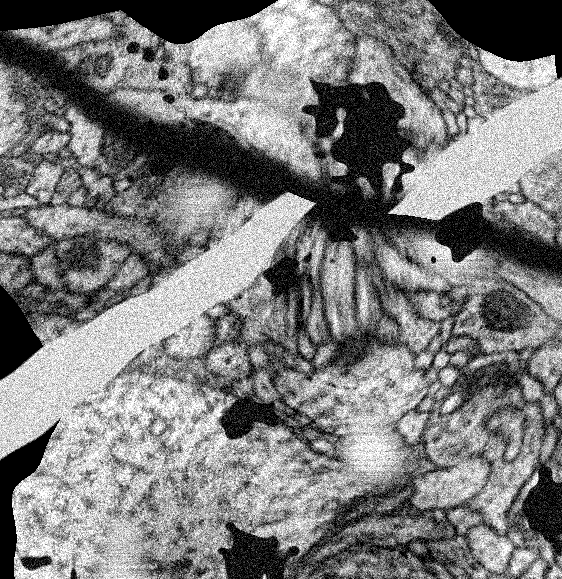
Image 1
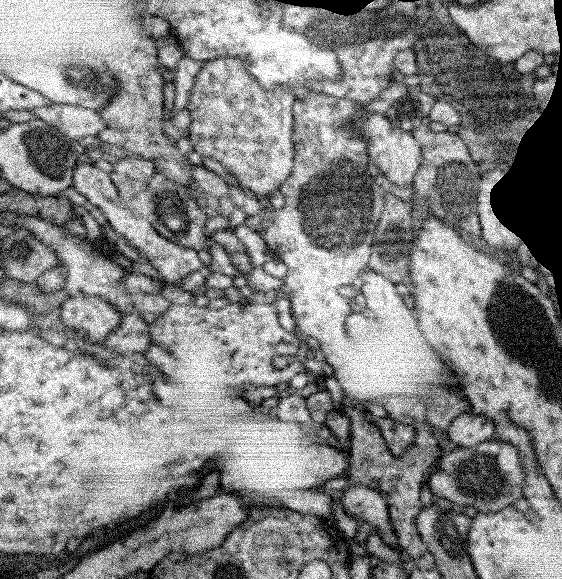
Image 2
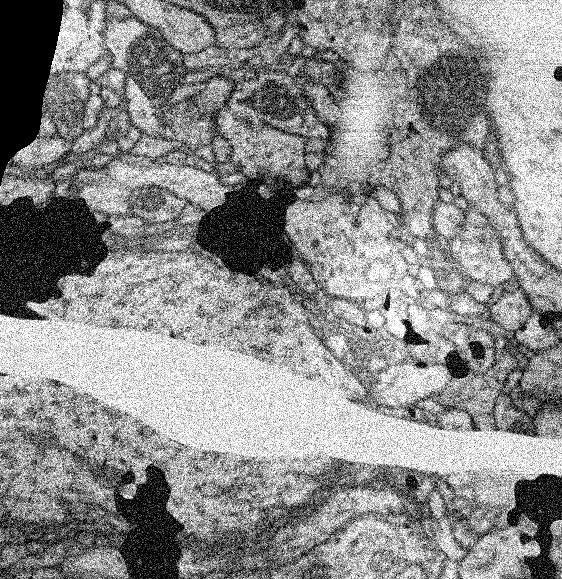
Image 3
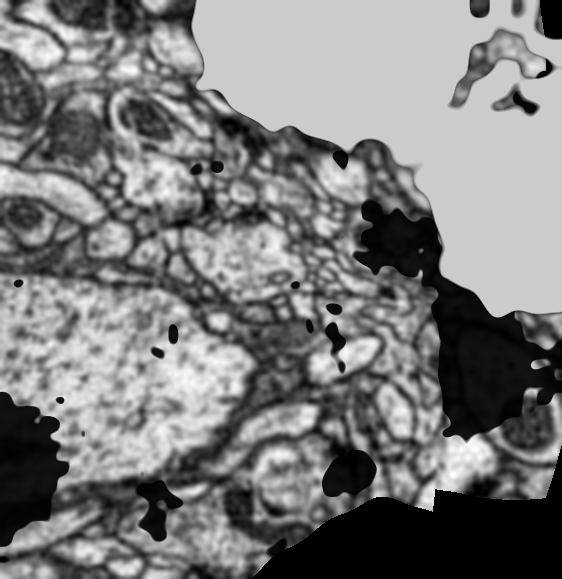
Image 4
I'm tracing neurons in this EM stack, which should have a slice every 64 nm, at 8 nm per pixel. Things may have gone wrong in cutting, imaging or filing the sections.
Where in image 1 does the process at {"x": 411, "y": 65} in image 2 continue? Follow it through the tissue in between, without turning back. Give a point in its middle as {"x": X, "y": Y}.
{"x": 465, "y": 77}

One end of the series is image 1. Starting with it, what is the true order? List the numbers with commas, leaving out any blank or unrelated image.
1, 4, 3, 2

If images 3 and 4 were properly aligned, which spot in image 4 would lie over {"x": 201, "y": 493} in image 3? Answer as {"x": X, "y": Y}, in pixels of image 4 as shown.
{"x": 103, "y": 428}

